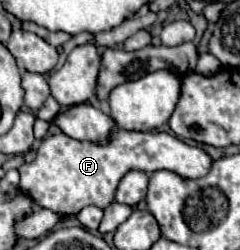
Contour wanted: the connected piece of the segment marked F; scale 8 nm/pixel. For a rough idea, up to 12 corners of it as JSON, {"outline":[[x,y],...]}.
{"outline":[[60,133],[18,169],[18,191],[74,219],[108,207],[132,169],[200,179],[212,159],[168,133]]}

